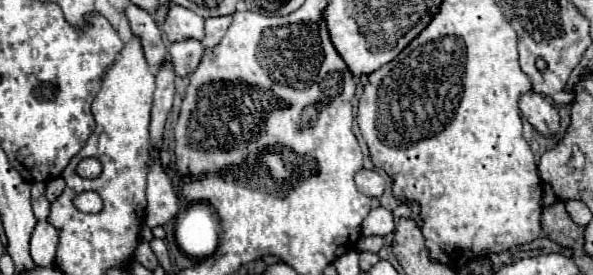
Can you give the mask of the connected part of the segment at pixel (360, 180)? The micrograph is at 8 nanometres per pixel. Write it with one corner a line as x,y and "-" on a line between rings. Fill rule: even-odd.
360,170
354,180
356,180
356,188
362,194
370,196
370,198
374,198
374,196
380,198
382,192
384,192
384,188
386,188
384,178
376,170

